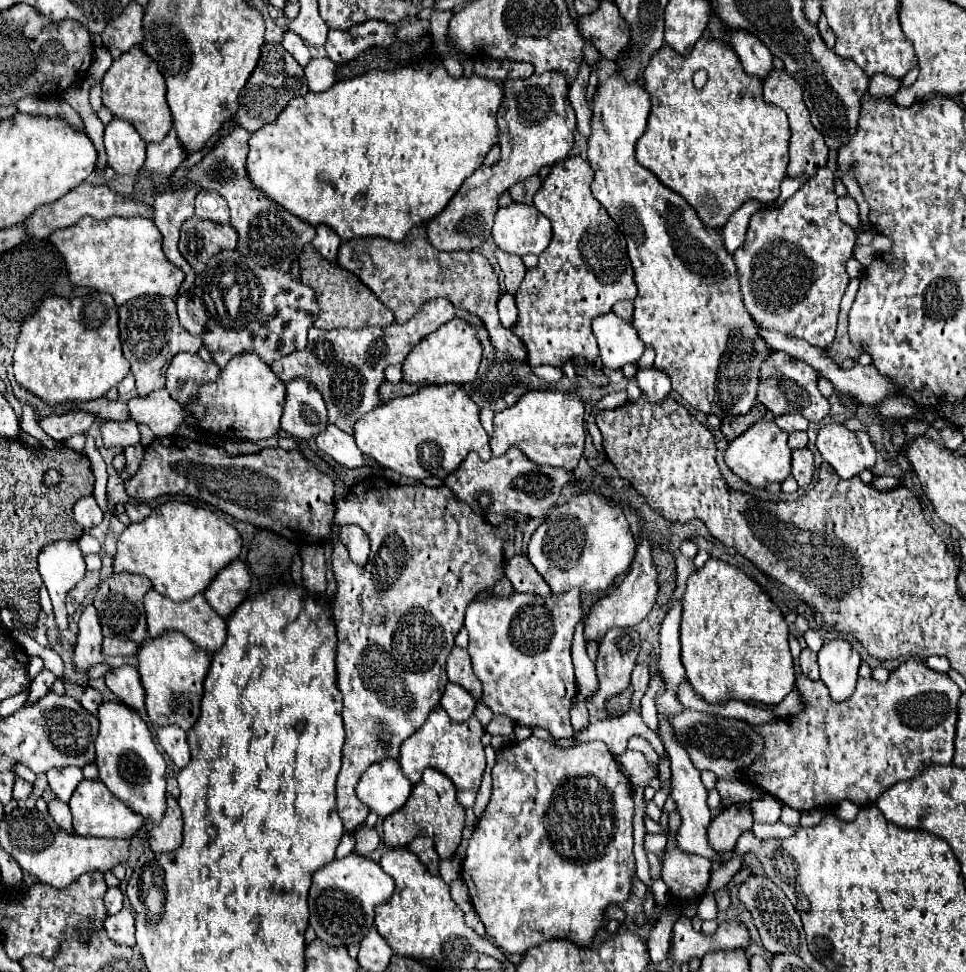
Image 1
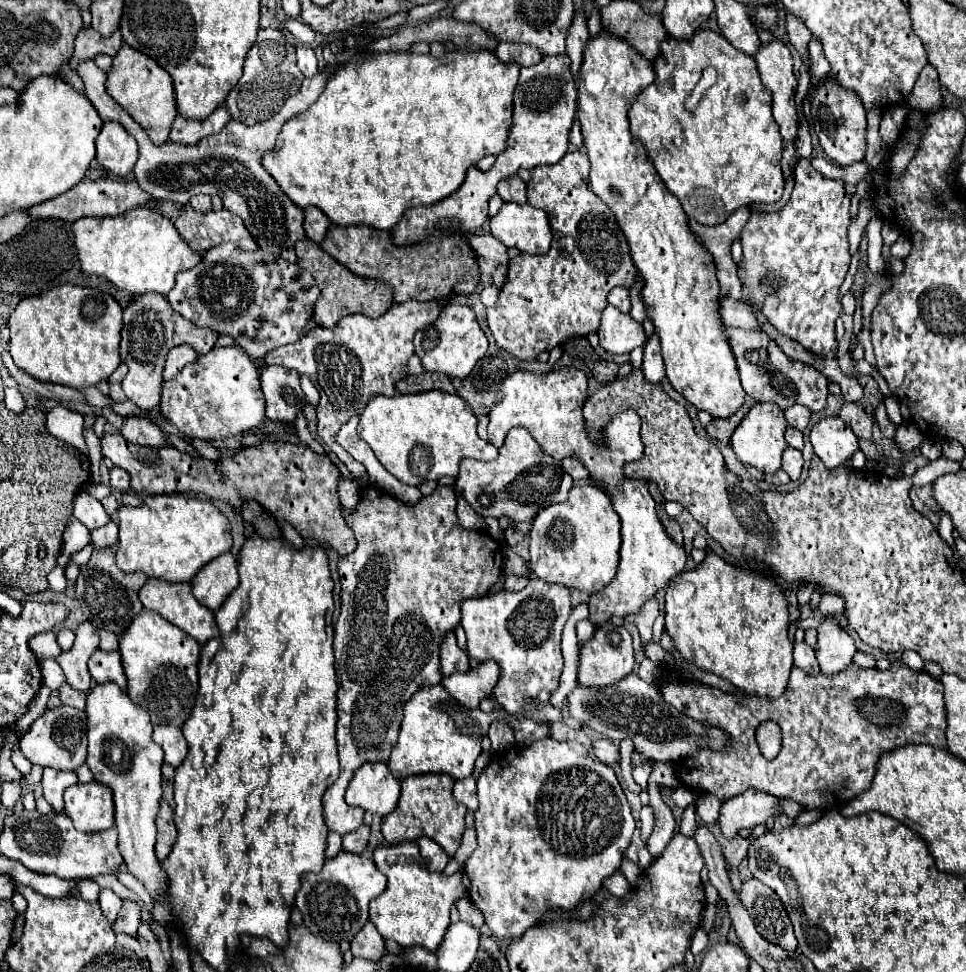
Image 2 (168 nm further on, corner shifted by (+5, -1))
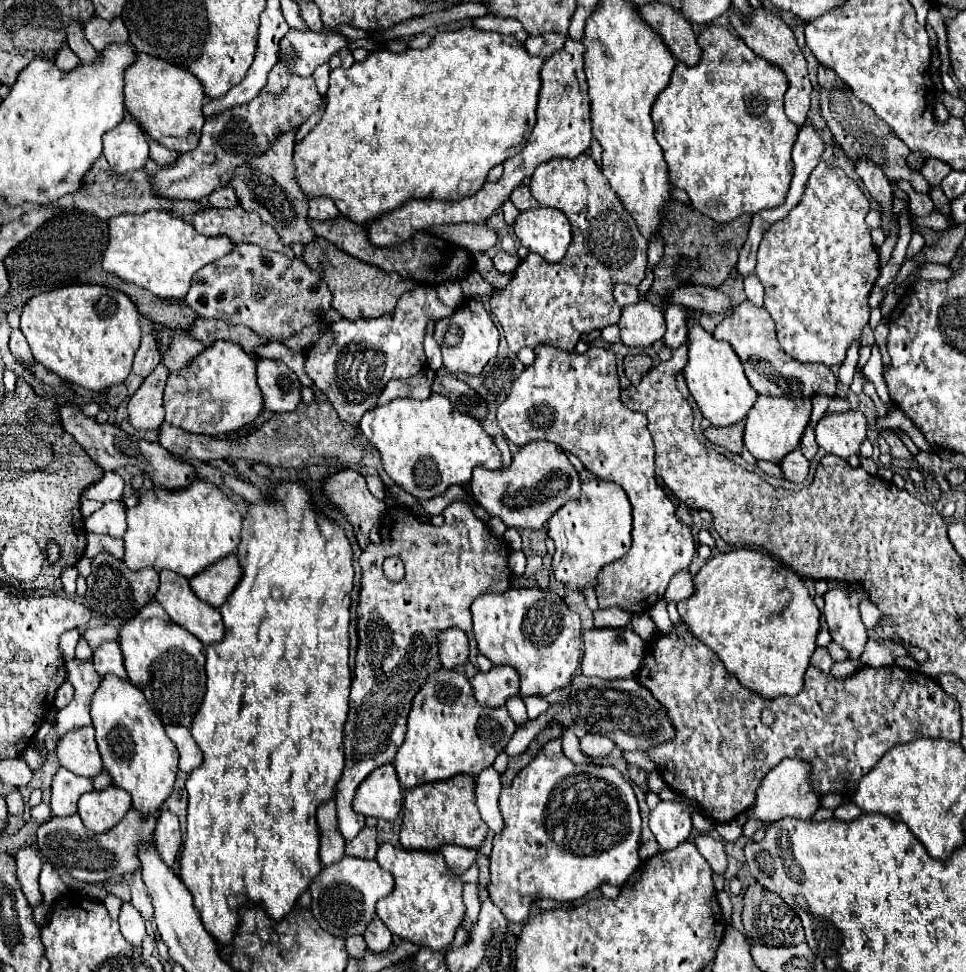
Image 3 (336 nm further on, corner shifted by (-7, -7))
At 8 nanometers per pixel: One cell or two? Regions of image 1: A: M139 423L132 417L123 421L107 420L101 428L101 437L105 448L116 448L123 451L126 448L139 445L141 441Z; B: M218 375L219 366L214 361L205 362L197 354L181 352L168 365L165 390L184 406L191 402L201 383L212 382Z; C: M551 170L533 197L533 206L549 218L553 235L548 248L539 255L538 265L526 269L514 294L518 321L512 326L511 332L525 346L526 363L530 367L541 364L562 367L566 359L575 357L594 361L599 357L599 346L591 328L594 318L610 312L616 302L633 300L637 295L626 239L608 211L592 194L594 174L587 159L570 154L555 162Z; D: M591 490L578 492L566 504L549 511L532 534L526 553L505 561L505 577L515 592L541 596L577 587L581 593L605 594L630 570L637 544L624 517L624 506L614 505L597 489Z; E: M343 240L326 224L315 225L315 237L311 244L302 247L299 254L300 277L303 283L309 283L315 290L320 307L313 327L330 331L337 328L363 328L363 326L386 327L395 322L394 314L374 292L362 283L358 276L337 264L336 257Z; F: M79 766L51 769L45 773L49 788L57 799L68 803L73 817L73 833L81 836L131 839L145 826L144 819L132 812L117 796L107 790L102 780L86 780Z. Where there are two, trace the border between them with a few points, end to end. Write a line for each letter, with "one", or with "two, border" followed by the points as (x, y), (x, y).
A: one
B: one
C: one
D: two, border (525, 553), (530, 564), (546, 582), (551, 592)
E: two, border (311, 242), (311, 245), (317, 251), (328, 260), (336, 263)
F: two, border (85, 779), (73, 790), (68, 802)

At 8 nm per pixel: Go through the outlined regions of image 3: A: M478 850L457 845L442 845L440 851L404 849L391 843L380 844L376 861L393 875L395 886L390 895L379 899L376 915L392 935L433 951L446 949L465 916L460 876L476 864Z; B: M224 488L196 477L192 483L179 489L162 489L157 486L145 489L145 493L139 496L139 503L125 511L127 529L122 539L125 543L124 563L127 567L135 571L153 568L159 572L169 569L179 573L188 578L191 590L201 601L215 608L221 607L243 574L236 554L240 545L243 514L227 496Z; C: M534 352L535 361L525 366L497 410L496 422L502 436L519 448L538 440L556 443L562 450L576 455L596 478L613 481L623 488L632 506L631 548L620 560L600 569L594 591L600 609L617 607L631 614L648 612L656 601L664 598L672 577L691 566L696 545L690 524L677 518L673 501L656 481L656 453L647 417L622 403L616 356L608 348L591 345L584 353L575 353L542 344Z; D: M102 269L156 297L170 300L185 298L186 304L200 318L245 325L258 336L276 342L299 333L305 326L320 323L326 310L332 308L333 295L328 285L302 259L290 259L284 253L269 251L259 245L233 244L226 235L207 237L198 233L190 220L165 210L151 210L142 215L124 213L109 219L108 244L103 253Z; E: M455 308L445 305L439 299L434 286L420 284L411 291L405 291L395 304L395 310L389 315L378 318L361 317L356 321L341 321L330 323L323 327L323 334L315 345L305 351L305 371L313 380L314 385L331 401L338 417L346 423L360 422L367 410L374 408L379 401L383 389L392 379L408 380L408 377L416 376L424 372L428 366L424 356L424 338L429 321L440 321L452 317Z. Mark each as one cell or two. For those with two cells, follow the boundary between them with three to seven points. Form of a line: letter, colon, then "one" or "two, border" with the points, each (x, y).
A: two, border (440, 851), (445, 863), (459, 876)
B: two, border (235, 552), (233, 551), (223, 556), (202, 571), (187, 577)
C: one
D: two, border (234, 244), (232, 249), (226, 254), (208, 262), (192, 275), (185, 297)
E: one

